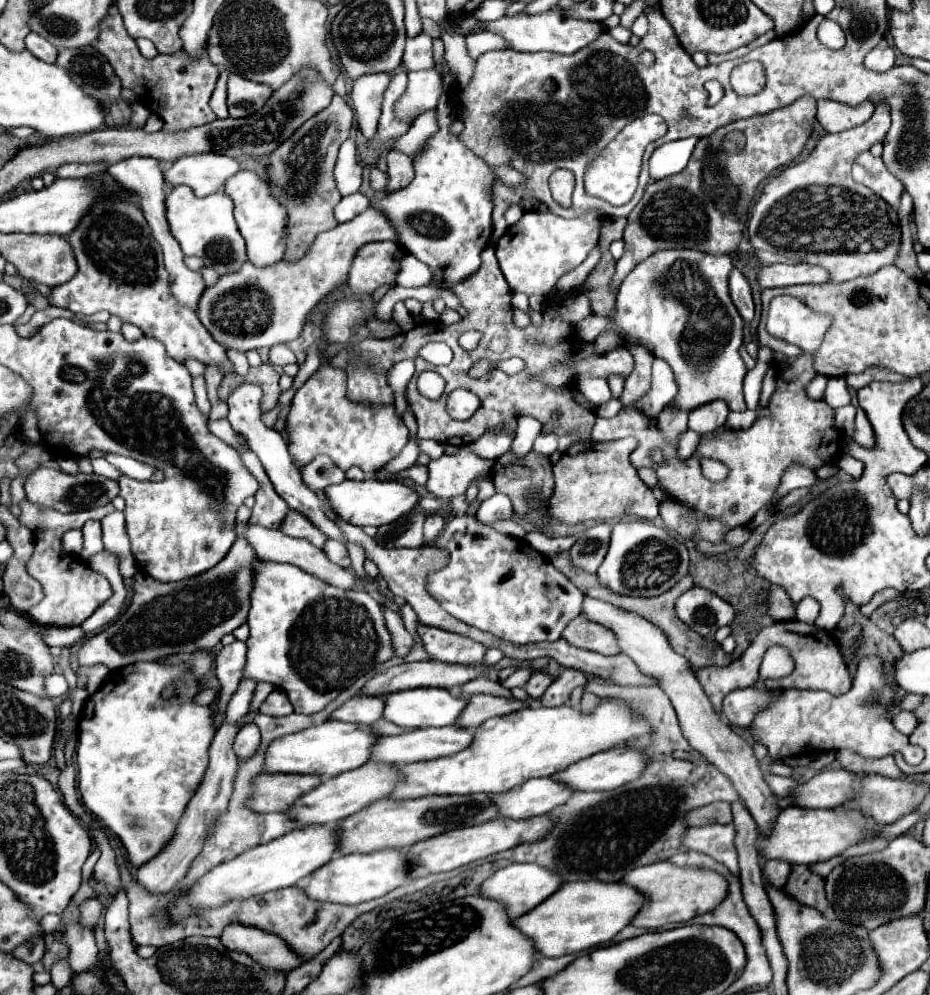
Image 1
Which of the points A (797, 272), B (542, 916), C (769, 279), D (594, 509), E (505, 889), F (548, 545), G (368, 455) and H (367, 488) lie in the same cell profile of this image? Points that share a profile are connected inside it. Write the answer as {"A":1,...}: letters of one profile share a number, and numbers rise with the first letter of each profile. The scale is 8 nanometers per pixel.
{"A":1,"B":2,"C":1,"D":3,"E":4,"F":5,"G":6,"H":7}

